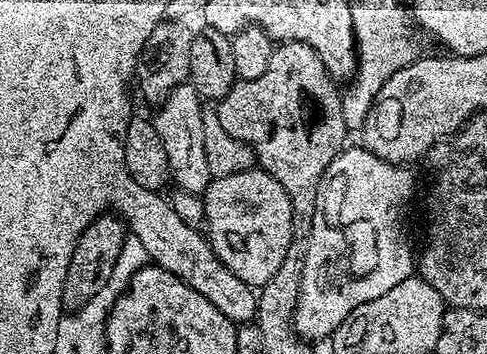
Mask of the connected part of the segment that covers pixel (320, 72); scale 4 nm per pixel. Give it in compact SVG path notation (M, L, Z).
M281 42L274 47L271 62L267 62L267 70L263 70L260 78L238 80L231 86L231 90L227 90L225 97L215 104L219 126L223 126L223 130L227 130L231 138L246 144L253 152L261 171L271 174L271 178L275 178L275 182L279 182L279 186L287 190L287 198L291 198L293 237L291 246L287 250L287 258L283 258L279 270L275 270L275 274L271 274L270 280L256 293L255 323L257 329L267 338L285 336L293 328L293 315L297 313L307 246L315 218L317 187L321 184L327 166L331 166L331 162L347 144L345 141L347 129L341 109L342 93L339 88L337 92L336 87L338 88L338 85L323 66L323 58L319 58L319 54L311 50L311 46L303 42Z

